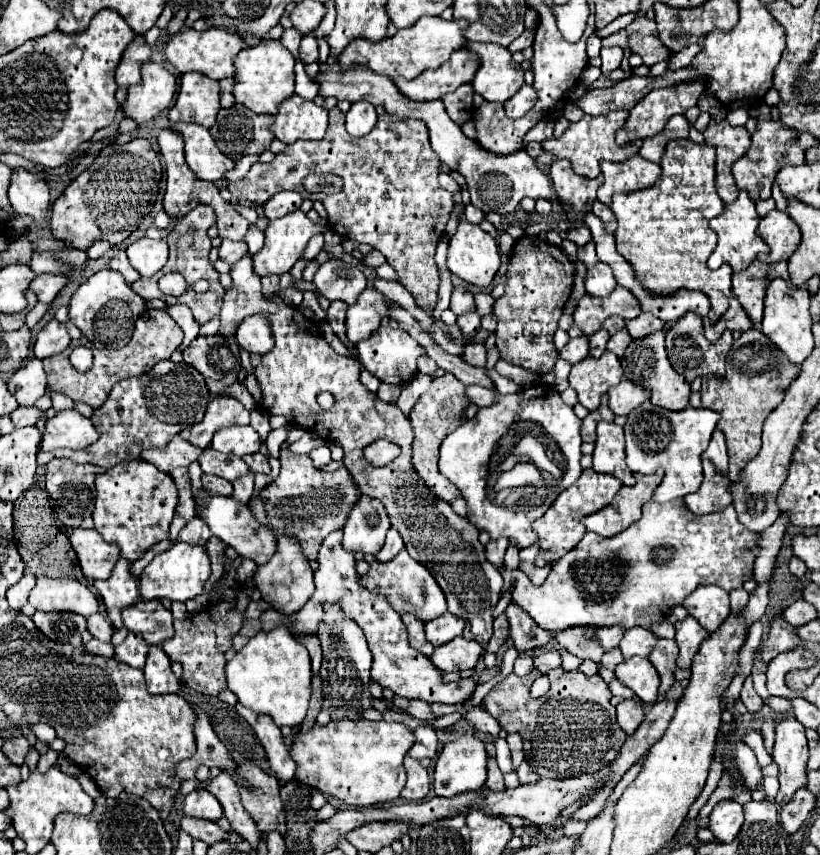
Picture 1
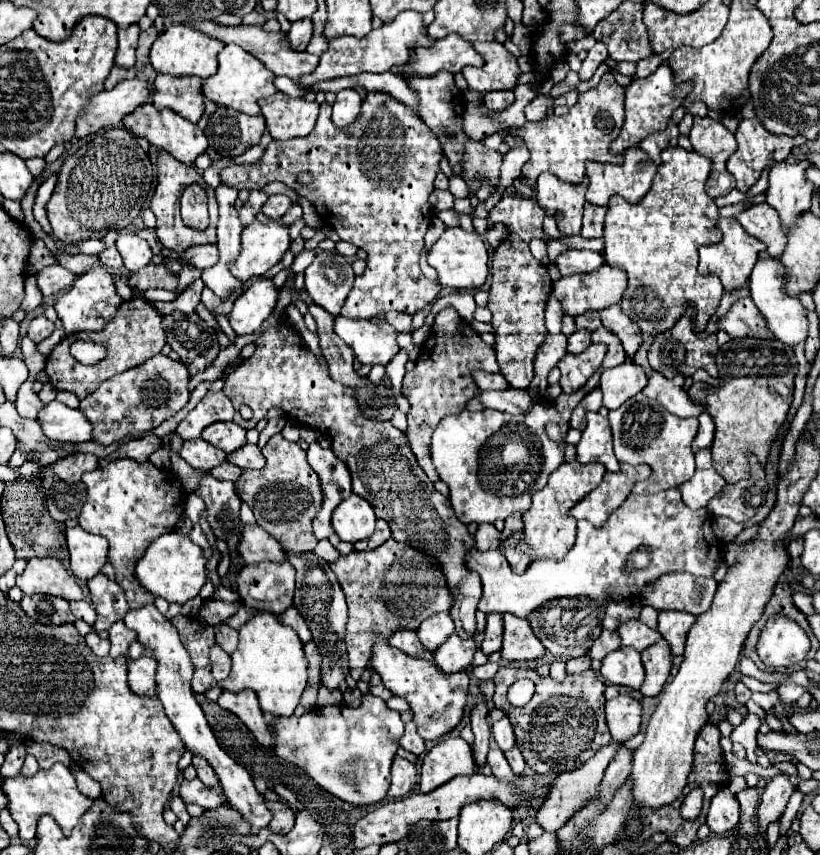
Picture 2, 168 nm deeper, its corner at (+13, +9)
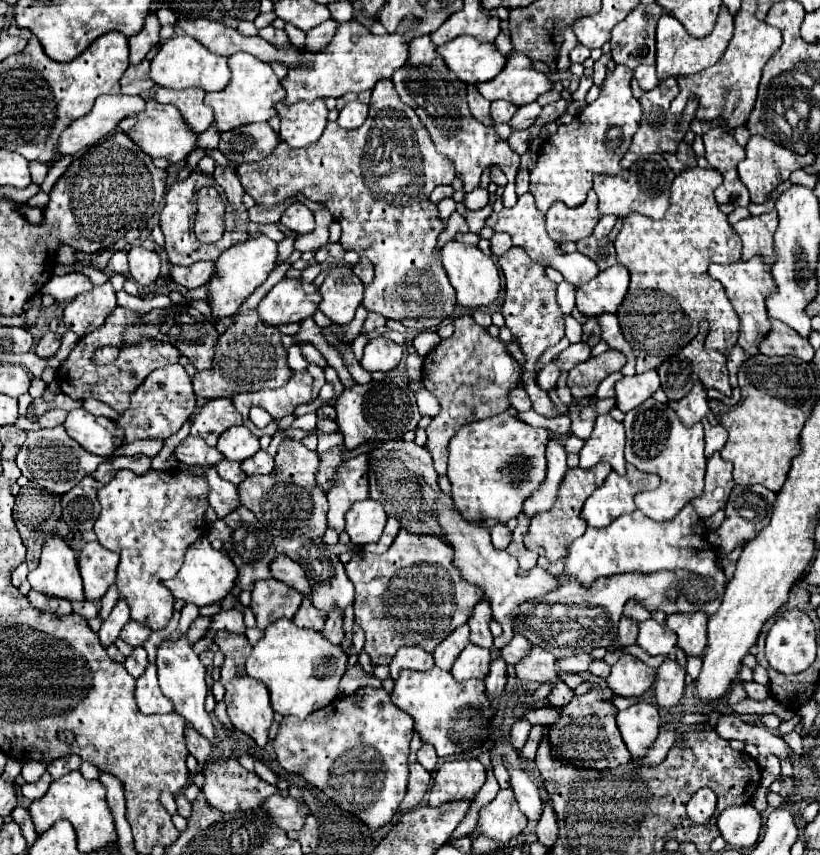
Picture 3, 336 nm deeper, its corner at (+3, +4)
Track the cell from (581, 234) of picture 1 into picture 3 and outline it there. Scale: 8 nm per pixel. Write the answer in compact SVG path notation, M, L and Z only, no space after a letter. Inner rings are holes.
M591 189L587 195L587 201L583 205L577 205L575 209L563 205L561 201L555 201L547 209L547 233L557 243L563 241L579 241L593 233L593 227L599 221L597 211L597 195Z

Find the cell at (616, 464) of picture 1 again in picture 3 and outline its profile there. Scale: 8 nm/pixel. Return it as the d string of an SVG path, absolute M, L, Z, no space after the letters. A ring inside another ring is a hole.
M599 415L595 421L593 435L585 441L579 457L579 467L591 469L593 465L607 461L613 471L619 475L625 473L625 459L623 459L623 447L625 447L625 431L623 423L617 423L611 415Z

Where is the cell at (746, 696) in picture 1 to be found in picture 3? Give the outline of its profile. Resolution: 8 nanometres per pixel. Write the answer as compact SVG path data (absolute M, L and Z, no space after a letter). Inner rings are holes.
M749 681L749 683L743 683L745 691L747 691L747 697L749 699L755 699L755 701L765 701L769 697L769 687L765 685L759 685L755 681Z

